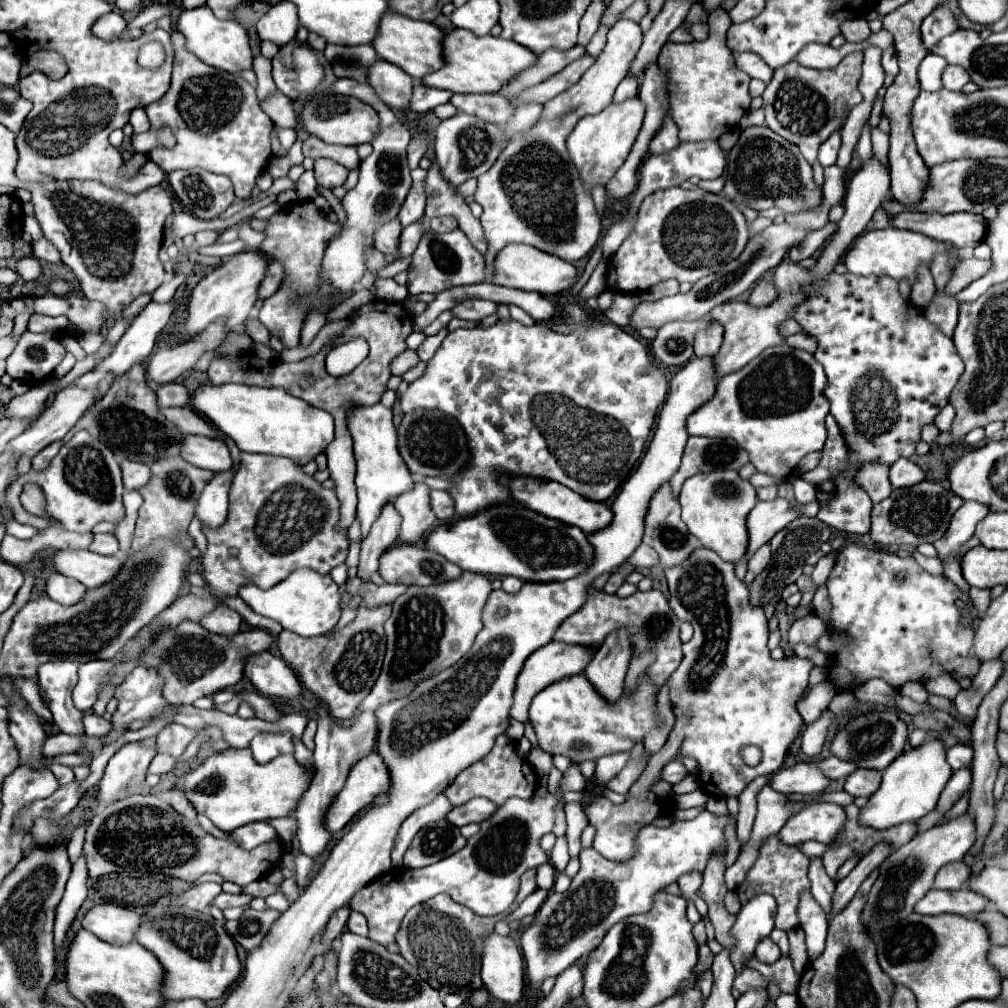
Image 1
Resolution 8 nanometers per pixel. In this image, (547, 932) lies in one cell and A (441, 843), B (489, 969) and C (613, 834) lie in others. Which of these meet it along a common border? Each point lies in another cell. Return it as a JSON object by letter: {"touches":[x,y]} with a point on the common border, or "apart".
{"A":"apart","B":{"touches":[522,956]},"C":{"touches":[629,856]}}

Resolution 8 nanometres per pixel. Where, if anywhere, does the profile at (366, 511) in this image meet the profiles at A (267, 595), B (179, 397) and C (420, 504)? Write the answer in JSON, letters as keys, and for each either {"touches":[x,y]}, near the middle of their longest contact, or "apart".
{"A":"apart","B":"apart","C":{"touches":[404,491]}}

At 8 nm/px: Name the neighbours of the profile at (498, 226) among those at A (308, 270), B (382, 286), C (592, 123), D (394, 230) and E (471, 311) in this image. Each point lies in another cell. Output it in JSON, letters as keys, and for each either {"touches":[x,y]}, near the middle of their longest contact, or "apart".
{"A":"apart","B":"apart","C":{"touches":[568,151]},"D":"apart","E":"apart"}

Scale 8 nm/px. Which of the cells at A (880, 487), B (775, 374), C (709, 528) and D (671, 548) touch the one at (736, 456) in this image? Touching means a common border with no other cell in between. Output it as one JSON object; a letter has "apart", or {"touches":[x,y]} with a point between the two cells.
{"A":"apart","B":{"touches":[725,438]},"C":{"touches":[704,472]},"D":{"touches":[671,493]}}

